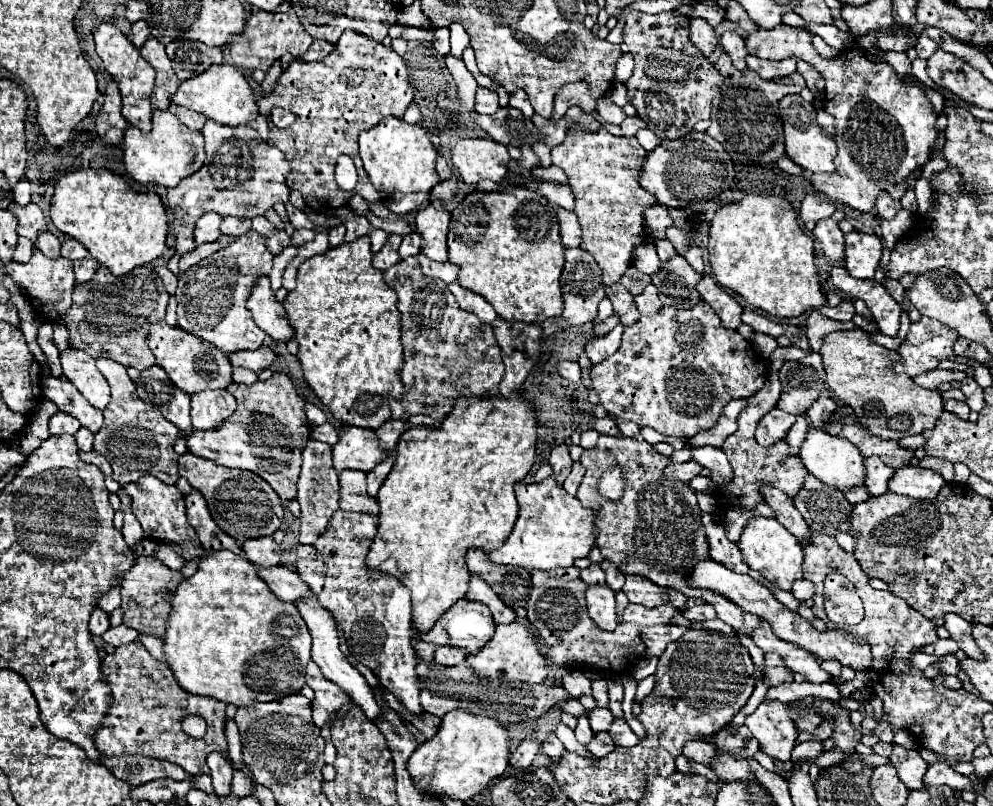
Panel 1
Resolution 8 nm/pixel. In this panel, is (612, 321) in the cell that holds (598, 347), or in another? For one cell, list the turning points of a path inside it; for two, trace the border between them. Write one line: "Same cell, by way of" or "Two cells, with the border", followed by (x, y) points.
Two cells, with the border (595, 337), (606, 336), (607, 334), (609, 334), (609, 332), (611, 332), (611, 330), (615, 329), (615, 326), (618, 326), (620, 323)

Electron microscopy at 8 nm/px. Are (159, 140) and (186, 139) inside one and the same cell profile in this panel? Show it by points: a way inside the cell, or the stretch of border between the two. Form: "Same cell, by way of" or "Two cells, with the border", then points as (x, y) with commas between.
Same cell, by way of (172, 139)

